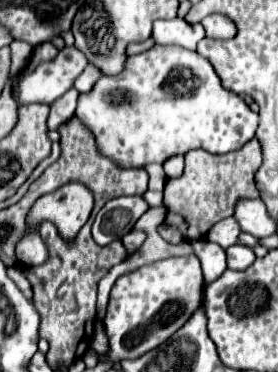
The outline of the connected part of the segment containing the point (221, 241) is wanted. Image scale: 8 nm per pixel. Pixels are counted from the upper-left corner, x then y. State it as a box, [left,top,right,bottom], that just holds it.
[201,217,241,249]

